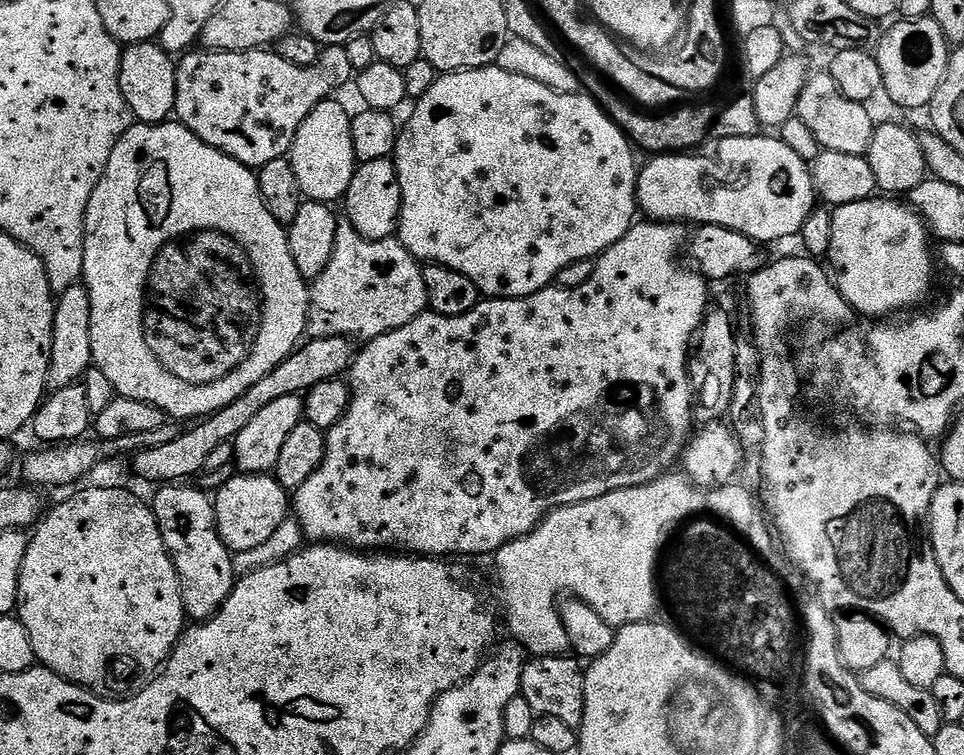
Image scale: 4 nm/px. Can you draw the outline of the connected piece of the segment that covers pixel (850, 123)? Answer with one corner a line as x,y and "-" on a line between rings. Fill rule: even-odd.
824,70
813,71
809,75
798,98
796,115
802,118
802,122
806,122
808,129
814,133
814,138
818,138
823,151
867,156
874,131
874,123
872,124
872,116
868,110
868,104
859,104
843,96
834,82
831,71

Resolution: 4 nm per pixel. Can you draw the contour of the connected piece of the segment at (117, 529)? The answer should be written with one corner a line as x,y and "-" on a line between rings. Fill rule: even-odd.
88,488
85,492
62,501
47,516
48,513
35,525
36,533
31,533
26,558
22,562
20,571
18,615
26,626
26,634
30,634
30,642
34,646
37,661
56,676
69,680
71,684
78,684
81,688
97,694
107,694
112,698
127,697
133,691
132,683
135,682
136,676
142,675
143,672
155,673
172,655
180,637
186,631
186,617
182,606
182,590
178,582
178,574
174,562
168,557
156,516
145,501
143,504
134,493
127,492
124,488

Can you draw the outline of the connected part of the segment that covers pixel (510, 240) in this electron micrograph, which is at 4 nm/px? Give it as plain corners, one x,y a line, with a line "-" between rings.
489,66
437,75
434,86
430,86
430,90
415,101
413,108
416,109
408,125
399,129
394,153
396,177
402,190
398,239
415,260
425,265
441,264
450,270
458,270
458,274
466,274
466,278
470,278
470,282
474,282
476,289
485,297
517,300
523,296
533,296
535,292
549,287
556,275
570,266
570,262
595,261
610,246
614,246
614,242
621,240
637,219
638,171
634,166
633,147
622,130
618,130
616,123
587,94
555,92
553,88
542,86
542,82
534,82
522,74

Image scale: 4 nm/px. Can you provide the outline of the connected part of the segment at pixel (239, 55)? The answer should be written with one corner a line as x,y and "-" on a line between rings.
328,46
321,51
320,59
310,68
302,66
294,66
294,62
286,62
286,58
277,56
272,50
257,50
255,52
209,52
207,50
192,50
187,53
176,65
176,110
175,119
188,128
198,139
206,142
211,148
217,148
222,154
226,154
230,158
234,158
239,164
244,164
248,168
258,170
262,166
266,166
266,162
274,162
275,160
283,160
292,151
292,143
298,134
298,130
302,126
302,122
306,122
306,118
310,114
310,110
314,110
314,106
318,106
324,100
329,99
333,95
335,88
340,88
344,83
351,81
354,76
354,70
350,66
350,58
348,57
347,47
344,46

